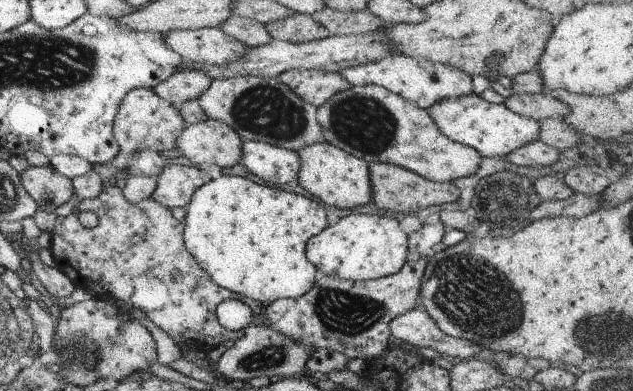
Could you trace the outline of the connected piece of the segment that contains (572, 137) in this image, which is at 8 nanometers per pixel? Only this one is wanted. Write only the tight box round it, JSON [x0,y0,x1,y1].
[539,119,582,152]

